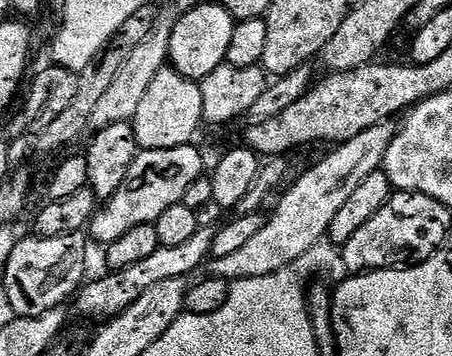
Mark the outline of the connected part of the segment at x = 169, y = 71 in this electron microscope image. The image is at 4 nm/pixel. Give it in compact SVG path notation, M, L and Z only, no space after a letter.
M166 67L155 75L139 111L131 122L135 139L141 149L170 149L190 144L194 140L197 128L203 125L203 95L198 82L185 77L172 67Z

